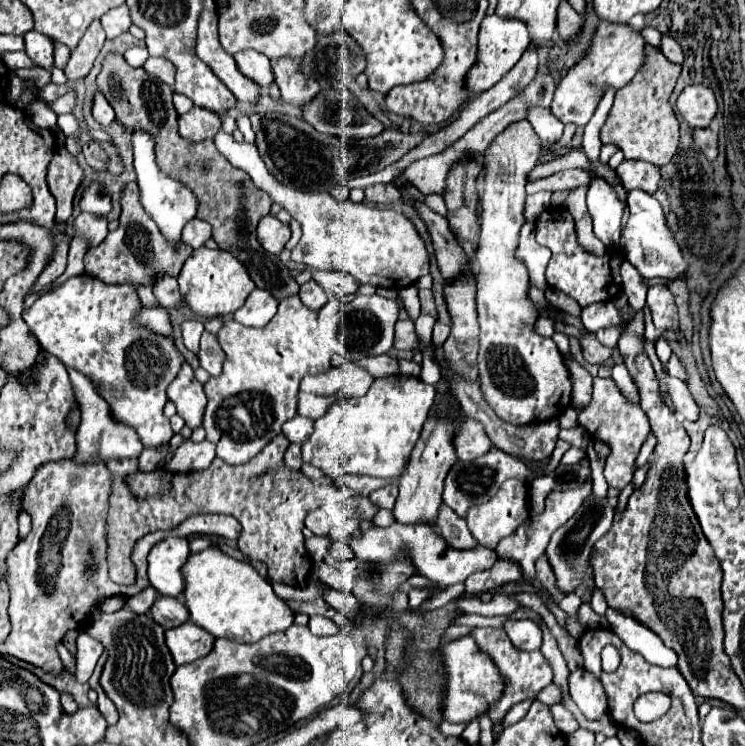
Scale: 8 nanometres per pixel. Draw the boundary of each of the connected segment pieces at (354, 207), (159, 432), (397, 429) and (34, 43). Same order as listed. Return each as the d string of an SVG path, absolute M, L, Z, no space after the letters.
M219 131L213 137L213 143L231 165L243 169L253 179L257 189L265 191L273 203L279 203L301 225L303 237L291 251L291 259L295 263L307 265L312 274L311 279L319 269L341 273L347 271L361 283L403 289L405 285L413 285L421 275L429 273L429 253L425 243L403 213L369 209L369 205L353 203L349 199L335 201L329 193L301 193L297 189L289 189L279 185L273 175L269 175L255 145L247 141L237 143L233 135L225 131Z
M83 273L67 279L55 291L39 297L29 311L23 311L23 317L29 329L37 335L45 351L55 355L63 365L83 373L97 387L97 395L109 403L111 417L117 423L133 427L143 447L161 449L173 437L169 419L163 415L163 405L167 403L165 389L173 381L173 375L177 375L183 355L177 351L171 339L155 335L143 327L135 327L133 315L137 309L139 309L139 297L133 285L107 285L97 277Z
M407 375L379 377L373 381L371 389L363 397L349 397L349 399L343 397L335 401L327 409L327 413L315 421L313 435L303 443L303 461L321 469L323 475L331 479L337 479L345 473L371 475L381 479L399 479L421 435L429 407L433 405L433 399L435 399L435 387L423 383L419 377L407 377Z
M29 31L23 35L25 39L25 53L31 57L31 61L41 69L53 67L53 39L45 37L39 31Z

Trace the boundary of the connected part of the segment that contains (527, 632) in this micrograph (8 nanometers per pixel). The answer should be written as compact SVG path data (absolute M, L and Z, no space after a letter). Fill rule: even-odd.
M531 619L507 621L505 623L505 633L513 641L513 645L517 649L521 649L521 651L537 651L537 649L541 649L541 643L543 643L541 629Z

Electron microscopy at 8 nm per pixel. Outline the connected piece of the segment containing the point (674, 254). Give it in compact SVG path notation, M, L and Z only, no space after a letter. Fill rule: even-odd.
M639 189L627 191L627 203L630 216L625 228L622 230L620 246L623 249L625 259L643 275L643 277L681 277L681 273L687 269L687 261L681 255L681 249L677 247L673 233L665 227L665 213L657 199L653 199L649 193L643 193Z

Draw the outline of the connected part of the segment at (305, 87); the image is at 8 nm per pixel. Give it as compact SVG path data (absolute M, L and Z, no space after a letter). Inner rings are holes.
M287 57L287 59L277 61L273 71L275 71L275 83L281 89L281 99L293 107L307 105L321 91L317 81L305 79L305 77L301 77L301 73L297 73L295 59Z

